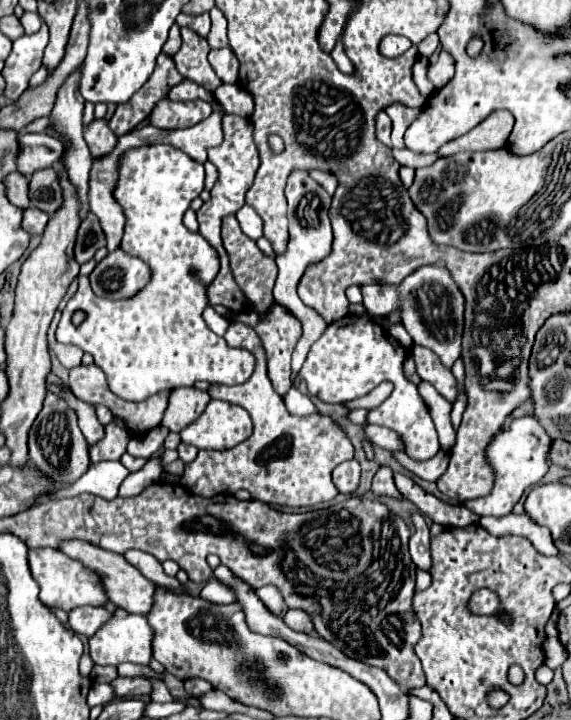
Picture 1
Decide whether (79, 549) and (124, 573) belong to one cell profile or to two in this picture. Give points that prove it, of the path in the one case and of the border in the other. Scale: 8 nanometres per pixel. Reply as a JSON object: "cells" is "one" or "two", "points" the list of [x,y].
{"cells":"one","points":[[123,575]]}

